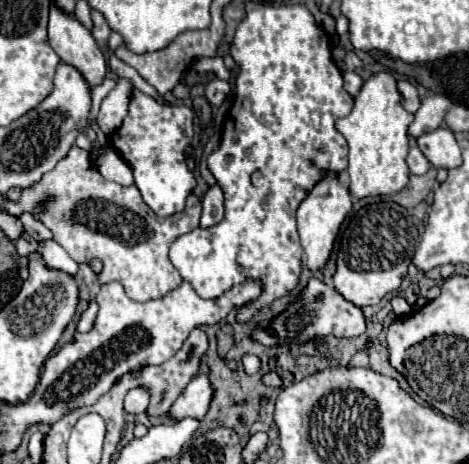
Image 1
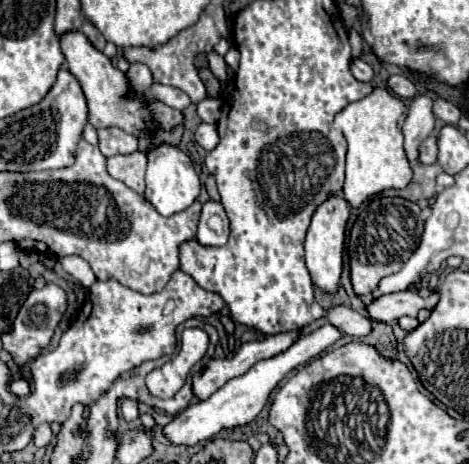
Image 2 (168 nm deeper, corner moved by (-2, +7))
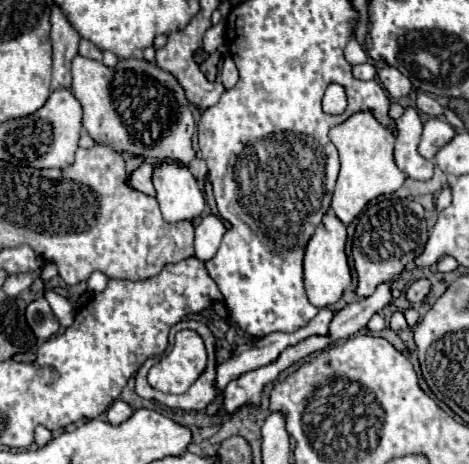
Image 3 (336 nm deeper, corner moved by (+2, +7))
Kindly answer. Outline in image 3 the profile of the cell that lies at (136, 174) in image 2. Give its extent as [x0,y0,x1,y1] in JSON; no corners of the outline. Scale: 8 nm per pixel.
[126,162,154,196]

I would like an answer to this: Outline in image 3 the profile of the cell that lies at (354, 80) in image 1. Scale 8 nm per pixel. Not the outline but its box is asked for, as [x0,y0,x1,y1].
[352,64,376,80]

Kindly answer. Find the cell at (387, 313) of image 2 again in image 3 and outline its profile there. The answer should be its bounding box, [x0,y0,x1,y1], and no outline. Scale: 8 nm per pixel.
[406,280,430,304]

